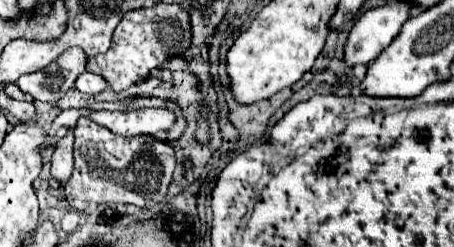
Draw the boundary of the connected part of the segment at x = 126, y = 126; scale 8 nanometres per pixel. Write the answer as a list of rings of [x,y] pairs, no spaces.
[[[138,109],[138,111],[94,111],[90,119],[112,133],[132,137],[166,131],[174,125],[174,113],[168,109]]]

